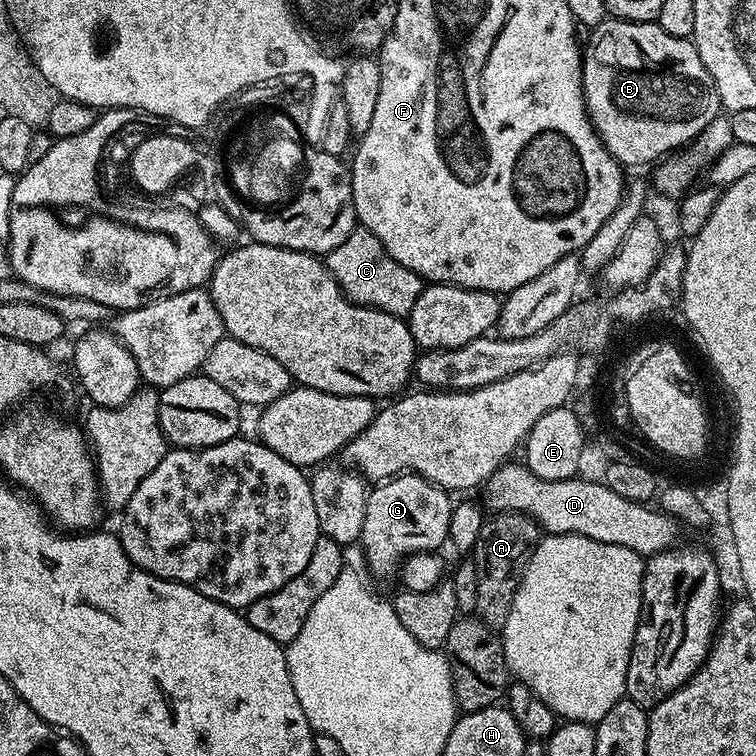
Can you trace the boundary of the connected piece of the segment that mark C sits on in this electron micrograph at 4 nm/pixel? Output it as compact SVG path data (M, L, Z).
M359 226L352 231L350 238L346 238L346 242L342 242L342 246L327 253L326 267L349 300L401 318L406 318L410 310L414 310L414 302L418 302L418 294L422 294L426 286L425 281L414 274L414 270L406 270L402 262L394 262L394 258L386 254L382 242L378 242L370 230Z

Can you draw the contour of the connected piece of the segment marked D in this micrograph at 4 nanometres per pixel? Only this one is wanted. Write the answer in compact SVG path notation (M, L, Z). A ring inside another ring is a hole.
M505 462L483 485L482 504L489 513L520 512L535 520L545 533L554 536L575 534L614 546L626 546L626 550L634 550L641 558L669 551L677 543L676 535L682 531L681 525L663 510L648 508L652 506L647 503L630 502L630 498L614 494L605 484L579 478L543 480L533 474L527 464L512 463Z

